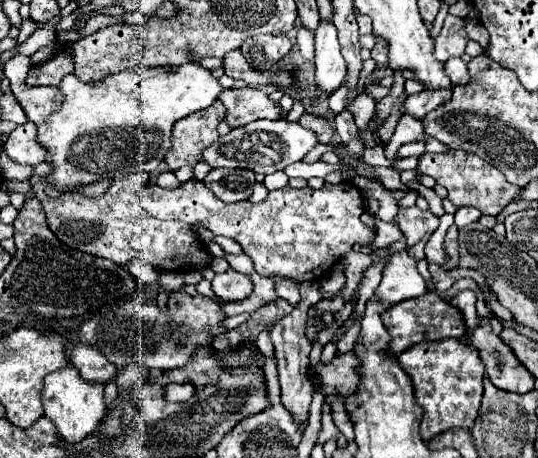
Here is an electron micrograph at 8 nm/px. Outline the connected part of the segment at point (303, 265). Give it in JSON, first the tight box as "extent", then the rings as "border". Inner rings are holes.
{"extent":[141,180,375,282],"border":[[[187,180],[177,188],[161,188],[149,182],[141,190],[141,204],[149,216],[159,220],[181,220],[195,226],[203,222],[213,234],[233,238],[251,256],[255,270],[265,276],[287,276],[295,282],[311,282],[331,270],[351,246],[371,246],[375,230],[361,222],[363,198],[351,184],[323,184],[323,188],[279,188],[271,190],[263,202],[225,204],[199,180]]]}

